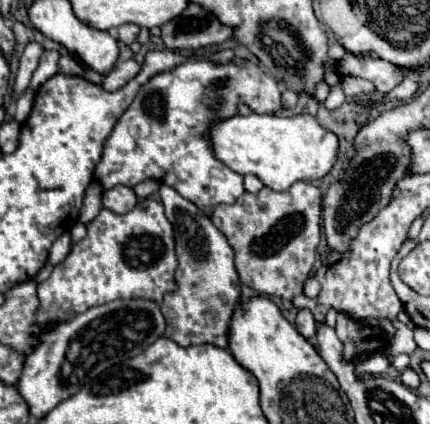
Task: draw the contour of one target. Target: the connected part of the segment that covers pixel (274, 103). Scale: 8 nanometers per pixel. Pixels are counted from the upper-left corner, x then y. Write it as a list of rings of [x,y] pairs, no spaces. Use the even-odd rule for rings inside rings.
[[[233,57],[229,63],[189,59],[185,63],[179,63],[171,71],[153,75],[147,83],[143,83],[129,109],[113,127],[113,133],[109,135],[103,149],[101,163],[95,167],[95,179],[103,185],[103,189],[111,189],[115,185],[135,187],[145,179],[155,179],[177,189],[199,209],[215,207],[219,203],[235,203],[245,193],[243,175],[227,169],[227,165],[223,165],[223,161],[219,161],[215,153],[211,153],[207,129],[211,129],[215,121],[235,117],[241,103],[249,105],[255,113],[273,113],[281,109],[281,91],[277,81],[269,73],[265,73],[265,69],[253,57]]]

